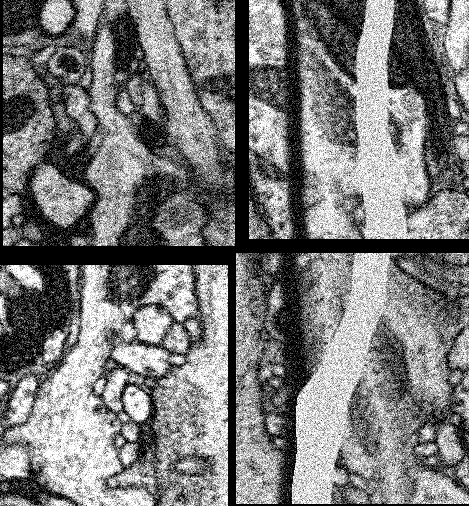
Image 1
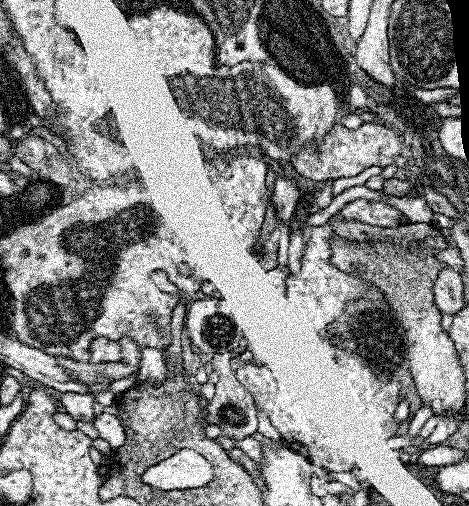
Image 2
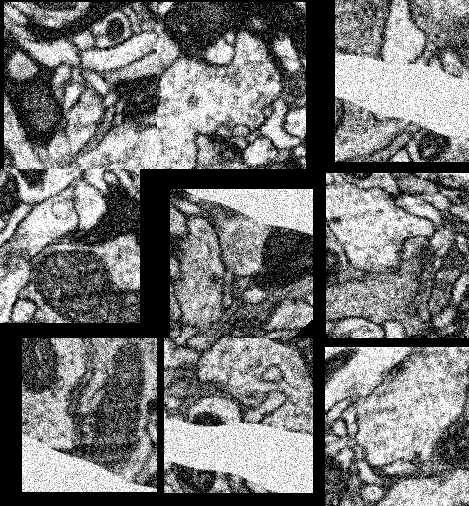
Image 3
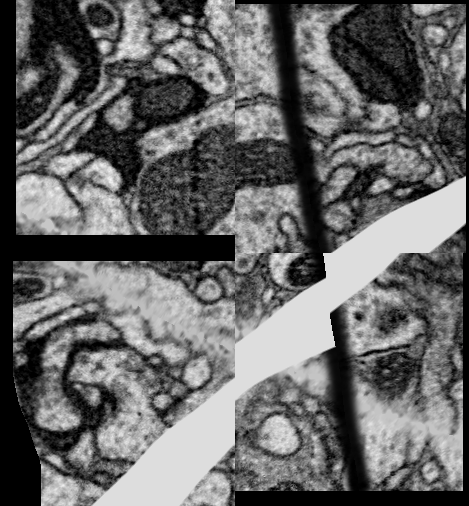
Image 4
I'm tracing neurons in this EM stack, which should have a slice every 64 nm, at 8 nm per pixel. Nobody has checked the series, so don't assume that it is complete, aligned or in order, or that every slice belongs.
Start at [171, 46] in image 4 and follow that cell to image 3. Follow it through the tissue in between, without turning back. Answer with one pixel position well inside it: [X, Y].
[73, 131]

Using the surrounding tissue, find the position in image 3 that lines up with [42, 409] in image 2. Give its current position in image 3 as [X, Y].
[290, 90]

